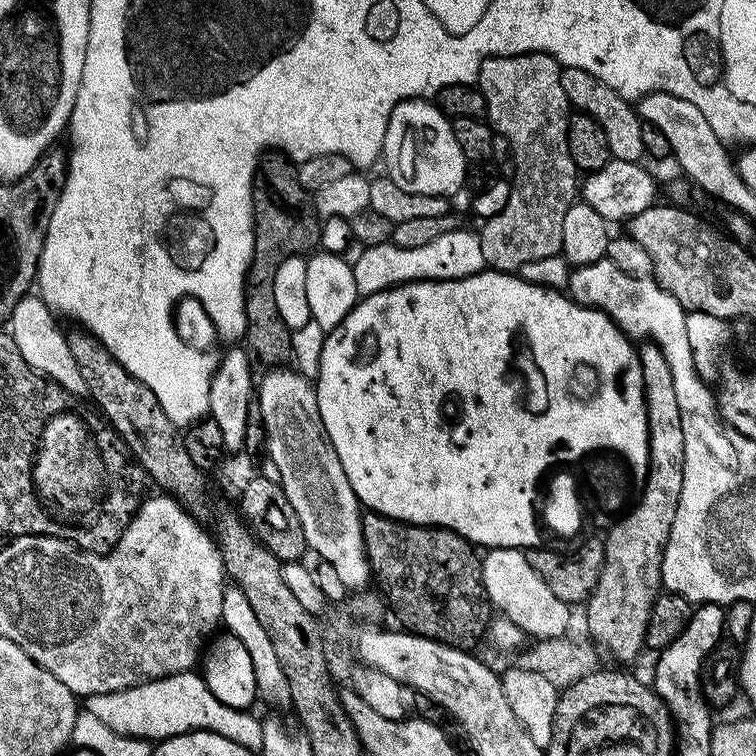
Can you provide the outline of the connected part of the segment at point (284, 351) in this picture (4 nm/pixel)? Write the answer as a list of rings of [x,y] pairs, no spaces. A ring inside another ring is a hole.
[[[268,154],[256,169],[256,182],[252,185],[252,203],[256,233],[254,234],[254,254],[248,267],[248,277],[244,279],[244,301],[246,302],[246,322],[248,328],[243,339],[248,340],[246,348],[264,366],[280,366],[293,359],[292,332],[282,322],[278,305],[274,302],[274,274],[278,266],[291,256],[311,253],[320,243],[321,219],[316,214],[313,197],[300,185],[296,168],[286,162],[280,154]]]

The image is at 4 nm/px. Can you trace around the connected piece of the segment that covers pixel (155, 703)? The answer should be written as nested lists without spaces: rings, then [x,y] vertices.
[[[195,671],[179,672],[161,680],[148,680],[133,688],[110,694],[89,696],[86,711],[94,714],[101,722],[106,722],[110,730],[123,736],[133,736],[139,740],[159,742],[187,732],[217,732],[250,750],[259,753],[262,746],[262,723],[255,720],[248,710],[227,708],[206,686],[203,675]]]

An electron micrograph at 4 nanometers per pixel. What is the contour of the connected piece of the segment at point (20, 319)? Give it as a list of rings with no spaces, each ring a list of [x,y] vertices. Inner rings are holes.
[[[29,294],[20,299],[18,306],[14,306],[10,335],[14,346],[18,346],[18,354],[26,358],[34,371],[62,386],[64,392],[73,398],[87,397],[86,378],[82,378],[82,370],[78,370],[78,362],[74,362],[74,354],[70,354],[65,329],[60,329],[59,322],[61,323],[39,295]]]

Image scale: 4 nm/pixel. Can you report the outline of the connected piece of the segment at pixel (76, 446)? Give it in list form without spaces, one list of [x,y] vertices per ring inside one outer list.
[[[74,412],[52,416],[43,428],[33,459],[33,488],[43,503],[51,504],[66,516],[86,514],[101,499],[104,484],[103,455],[87,424]]]

